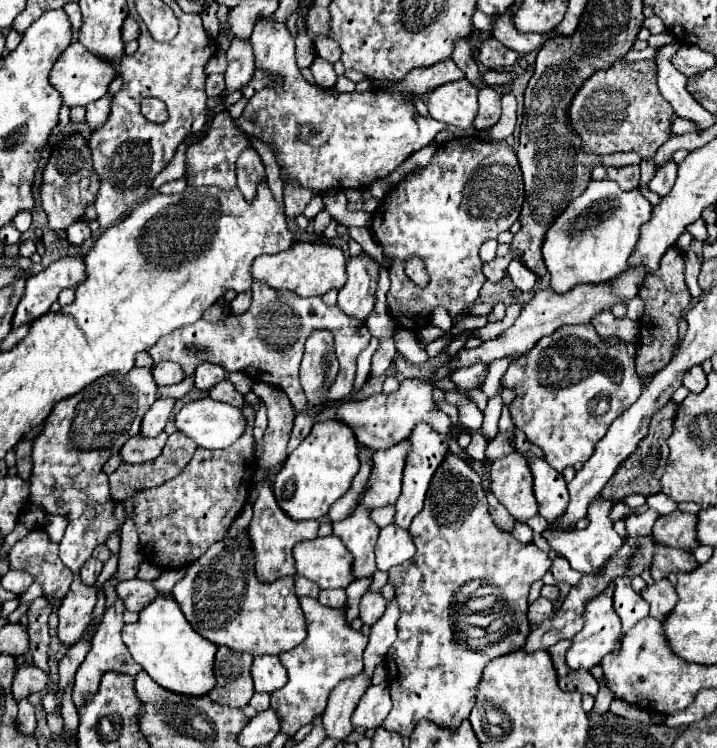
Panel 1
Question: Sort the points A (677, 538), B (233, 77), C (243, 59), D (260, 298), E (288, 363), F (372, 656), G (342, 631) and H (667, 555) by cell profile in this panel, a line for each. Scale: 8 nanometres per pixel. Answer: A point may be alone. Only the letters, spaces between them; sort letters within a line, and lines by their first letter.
A
B C
D E
F
G
H

